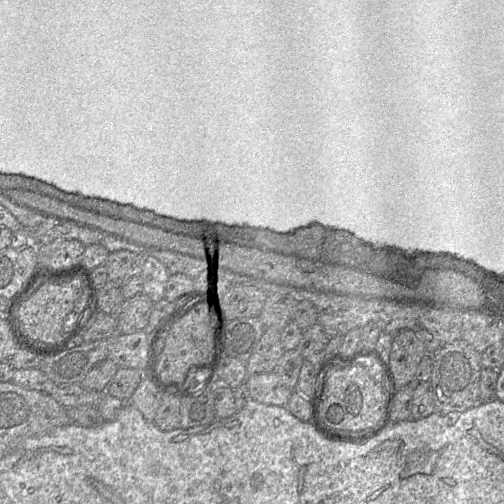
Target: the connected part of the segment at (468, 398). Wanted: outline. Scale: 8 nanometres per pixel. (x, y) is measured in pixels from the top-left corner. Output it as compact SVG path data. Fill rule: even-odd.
M459 340L443 346L431 355L430 383L433 387L436 413L465 412L482 402L480 400L480 377L483 369L481 354L466 341Z

